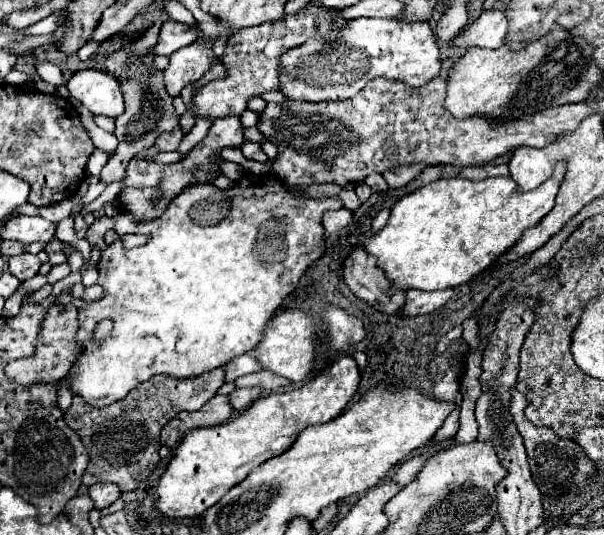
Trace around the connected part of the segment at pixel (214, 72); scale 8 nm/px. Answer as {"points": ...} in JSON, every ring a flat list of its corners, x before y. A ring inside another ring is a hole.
{"points":[[215,61,215,63,211,63,209,71,201,77,199,85,205,85,205,83,209,83,213,79,223,79,223,77,227,77,227,69,225,69,225,65,221,61]]}

